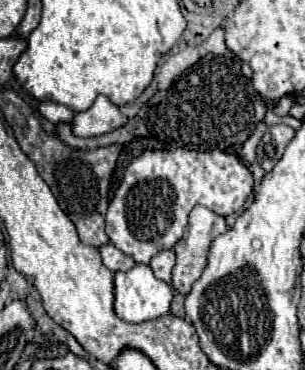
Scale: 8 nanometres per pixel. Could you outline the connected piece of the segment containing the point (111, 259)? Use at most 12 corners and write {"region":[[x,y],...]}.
{"region":[[112,242],[100,248],[106,268],[112,272],[130,270],[132,258]]}

